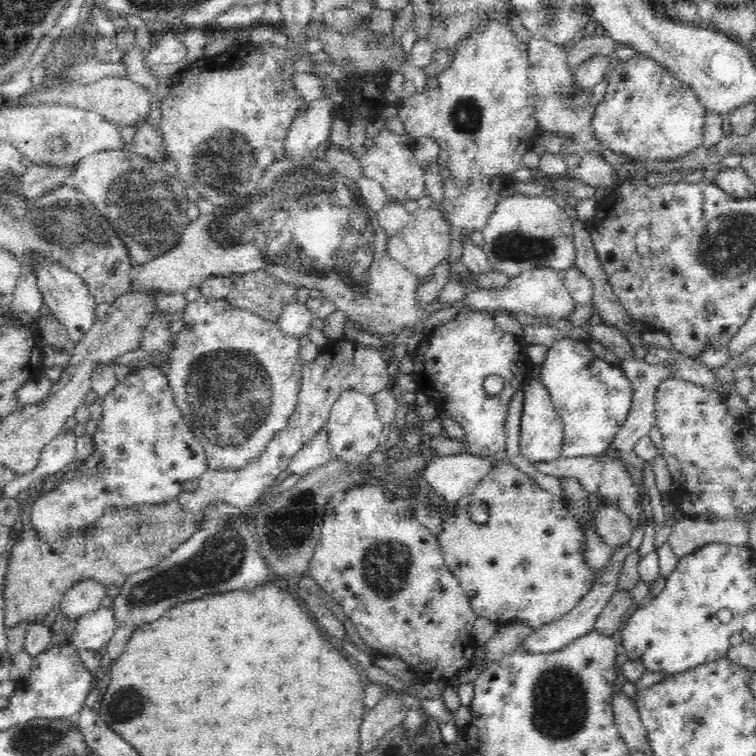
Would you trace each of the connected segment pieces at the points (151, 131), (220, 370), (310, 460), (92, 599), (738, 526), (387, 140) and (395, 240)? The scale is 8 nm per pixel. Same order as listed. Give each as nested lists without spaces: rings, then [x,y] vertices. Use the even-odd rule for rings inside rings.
[[[148,122],[138,124],[137,131],[132,137],[130,142],[132,150],[159,164],[165,160],[167,149],[163,145],[163,134],[160,128]]]
[[[200,294],[180,315],[187,324],[175,334],[166,375],[190,431],[205,449],[208,468],[238,471],[257,463],[274,439],[290,426],[297,410],[305,362],[299,353],[302,339],[284,332],[274,318],[268,319],[233,305],[226,298],[214,299]]]
[[[325,428],[318,435],[314,436],[310,444],[306,444],[294,456],[287,470],[291,474],[306,474],[307,472],[328,464],[331,460],[332,453],[327,445],[327,431]]]
[[[98,579],[83,580],[70,587],[66,594],[62,597],[60,606],[60,614],[69,620],[75,620],[79,616],[102,608],[102,600],[106,598],[106,585]]]
[[[684,518],[673,523],[668,543],[678,560],[696,552],[707,544],[722,543],[748,546],[748,526],[738,520],[716,522],[696,518]]]
[[[383,126],[377,135],[366,138],[365,152],[359,158],[363,166],[363,176],[380,182],[385,193],[396,203],[404,204],[407,200],[417,200],[428,193],[424,170],[414,157],[413,143],[410,135],[398,134],[388,126]]]
[[[437,206],[432,208],[418,207],[411,213],[411,217],[407,225],[402,228],[402,231],[387,241],[387,251],[404,268],[414,273],[421,281],[425,281],[431,276],[432,270],[442,260],[448,258],[451,251],[451,243],[451,224],[447,221],[445,212]]]

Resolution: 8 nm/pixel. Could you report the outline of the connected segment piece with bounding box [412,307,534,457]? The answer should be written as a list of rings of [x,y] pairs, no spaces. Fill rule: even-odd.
[[[462,307],[455,319],[431,329],[431,332],[421,340],[413,359],[413,374],[417,379],[417,391],[428,394],[430,398],[438,400],[440,411],[446,412],[452,421],[458,424],[466,433],[461,443],[468,453],[481,454],[492,457],[496,452],[505,450],[506,416],[512,396],[522,390],[525,384],[532,380],[534,363],[518,336],[510,332],[500,331],[494,323],[493,315],[483,311],[473,311],[468,307]],[[494,374],[503,378],[503,389],[496,396],[489,396],[484,390],[484,380]]]

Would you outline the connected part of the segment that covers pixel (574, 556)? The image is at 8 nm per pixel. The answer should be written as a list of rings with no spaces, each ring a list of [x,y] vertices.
[[[505,458],[499,462],[492,471],[476,486],[471,496],[466,496],[458,502],[454,502],[452,509],[449,506],[445,511],[445,519],[443,519],[442,531],[437,536],[438,544],[441,548],[442,555],[446,567],[458,579],[460,586],[468,596],[470,606],[476,616],[484,616],[490,622],[493,622],[496,628],[504,626],[506,623],[520,622],[532,627],[532,630],[544,627],[545,624],[553,623],[555,620],[561,619],[562,616],[568,615],[570,611],[578,606],[582,597],[586,596],[590,589],[595,585],[596,574],[593,566],[586,561],[585,548],[588,547],[588,536],[585,535],[585,529],[580,524],[576,516],[569,511],[564,499],[558,495],[542,489],[534,479],[520,471],[512,462]]]

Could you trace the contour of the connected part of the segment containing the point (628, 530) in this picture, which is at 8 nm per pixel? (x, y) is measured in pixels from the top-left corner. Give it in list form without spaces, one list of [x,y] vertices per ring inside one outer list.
[[[603,506],[593,516],[597,533],[609,547],[616,548],[630,540],[633,533],[632,523],[622,511]]]

